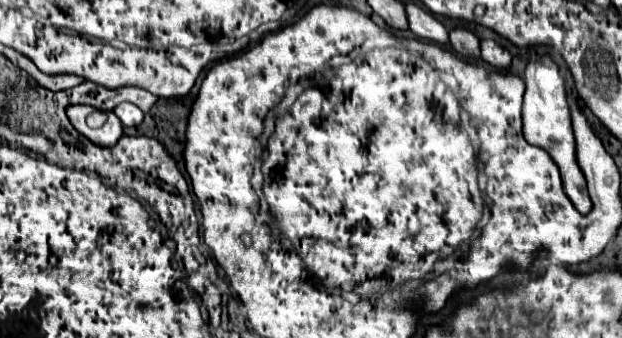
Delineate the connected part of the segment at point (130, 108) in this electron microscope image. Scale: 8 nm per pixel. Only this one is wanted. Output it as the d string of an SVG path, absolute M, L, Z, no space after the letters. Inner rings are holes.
M120 103L118 107L114 107L114 113L118 115L118 119L126 125L126 127L134 127L134 125L140 125L142 119L144 119L144 113L132 105L132 103Z

